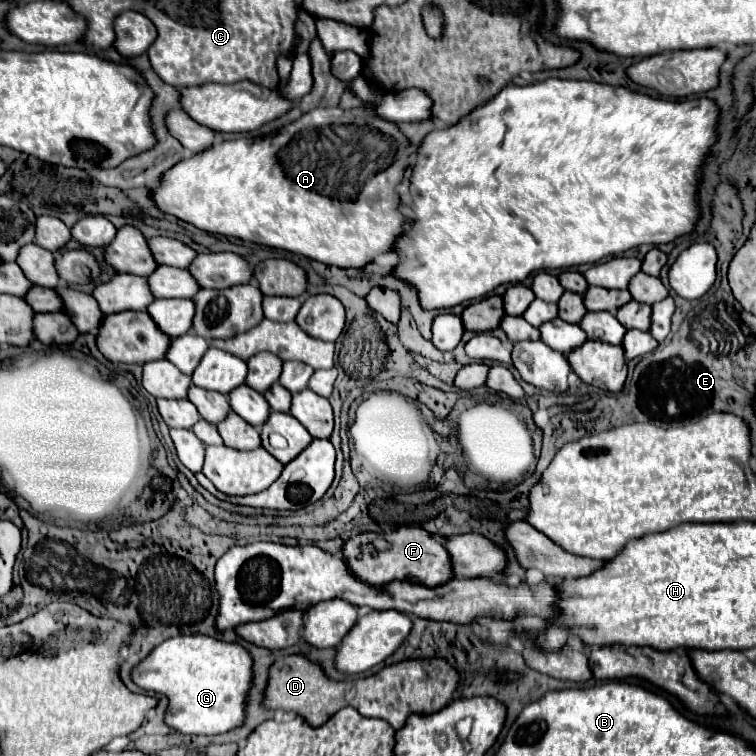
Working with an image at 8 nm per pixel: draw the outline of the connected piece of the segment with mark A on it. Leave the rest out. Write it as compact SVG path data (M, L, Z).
M362 106L364 110L356 110L354 120L352 120L352 110L342 110L342 108L314 108L310 112L306 112L304 116L300 116L298 120L282 126L280 130L262 136L262 138L240 138L240 140L224 140L224 142L216 142L210 148L174 164L174 168L166 170L158 182L158 186L154 186L150 190L152 202L156 204L158 210L162 210L164 214L172 214L182 222L188 222L200 230L212 232L212 234L222 234L222 236L232 236L232 238L240 238L246 242L254 242L254 244L262 244L262 246L270 246L270 248L280 248L280 250L288 250L294 254L302 254L306 258L324 262L324 264L332 264L332 266L340 266L340 268L362 268L370 258L374 258L376 254L384 254L390 252L390 246L394 244L394 236L402 234L402 224L404 224L404 216L398 212L400 206L400 194L396 192L396 186L400 184L400 180L404 178L404 170L412 164L414 160L414 144L410 140L404 138L404 134L388 120L382 120L372 108Z

